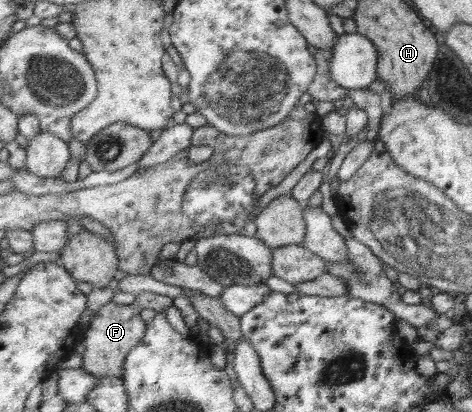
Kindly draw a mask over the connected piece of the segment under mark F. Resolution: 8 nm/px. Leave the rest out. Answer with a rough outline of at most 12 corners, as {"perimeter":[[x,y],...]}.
{"perimeter":[[135,302],[103,306],[81,335],[81,367],[122,378],[148,325]]}

